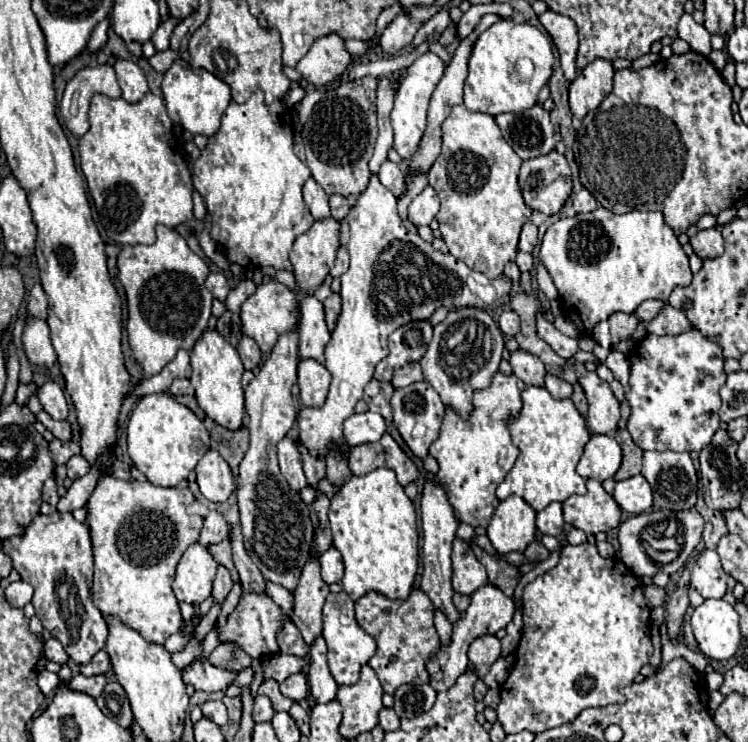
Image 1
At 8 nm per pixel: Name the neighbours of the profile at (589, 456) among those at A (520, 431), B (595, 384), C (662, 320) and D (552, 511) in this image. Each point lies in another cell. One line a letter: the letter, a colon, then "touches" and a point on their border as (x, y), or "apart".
A: touches (580, 458)
B: touches (602, 433)
C: apart
D: apart

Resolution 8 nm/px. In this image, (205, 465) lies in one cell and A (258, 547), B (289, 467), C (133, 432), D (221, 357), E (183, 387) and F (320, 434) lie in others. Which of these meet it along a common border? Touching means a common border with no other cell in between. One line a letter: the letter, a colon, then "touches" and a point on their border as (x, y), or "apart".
A: touches (235, 487)
B: apart
C: touches (200, 458)
D: apart
E: apart
F: apart

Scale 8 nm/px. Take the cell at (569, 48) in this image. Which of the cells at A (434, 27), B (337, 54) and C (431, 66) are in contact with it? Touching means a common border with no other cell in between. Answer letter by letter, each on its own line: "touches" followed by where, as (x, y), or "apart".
A: apart
B: apart
C: apart

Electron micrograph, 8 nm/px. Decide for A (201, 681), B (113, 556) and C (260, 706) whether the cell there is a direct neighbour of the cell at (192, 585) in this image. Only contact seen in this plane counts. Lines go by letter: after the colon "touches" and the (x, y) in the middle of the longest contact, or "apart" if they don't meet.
A: apart
B: touches (175, 572)
C: apart

